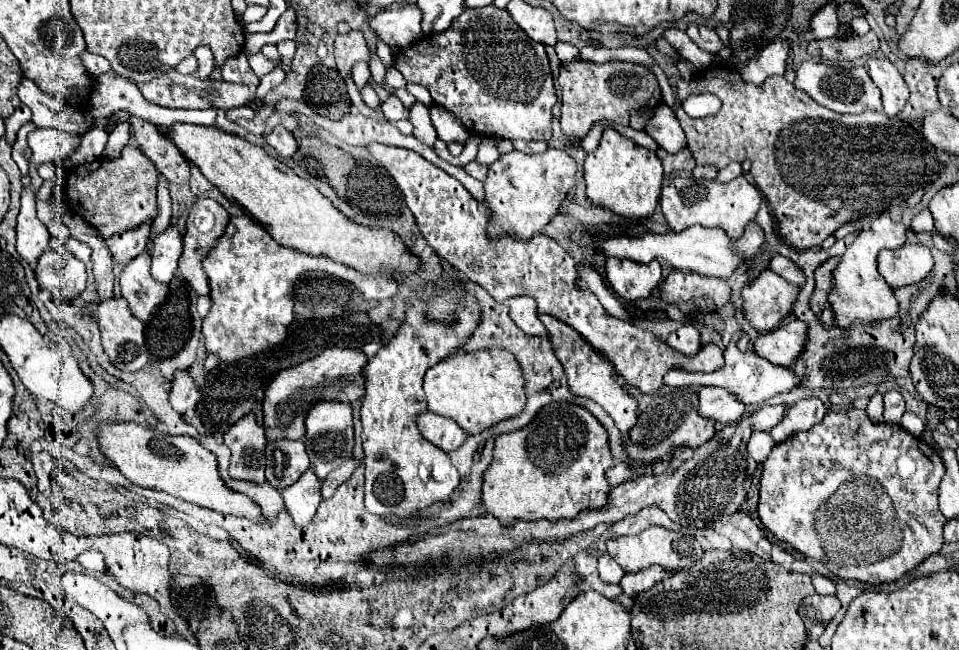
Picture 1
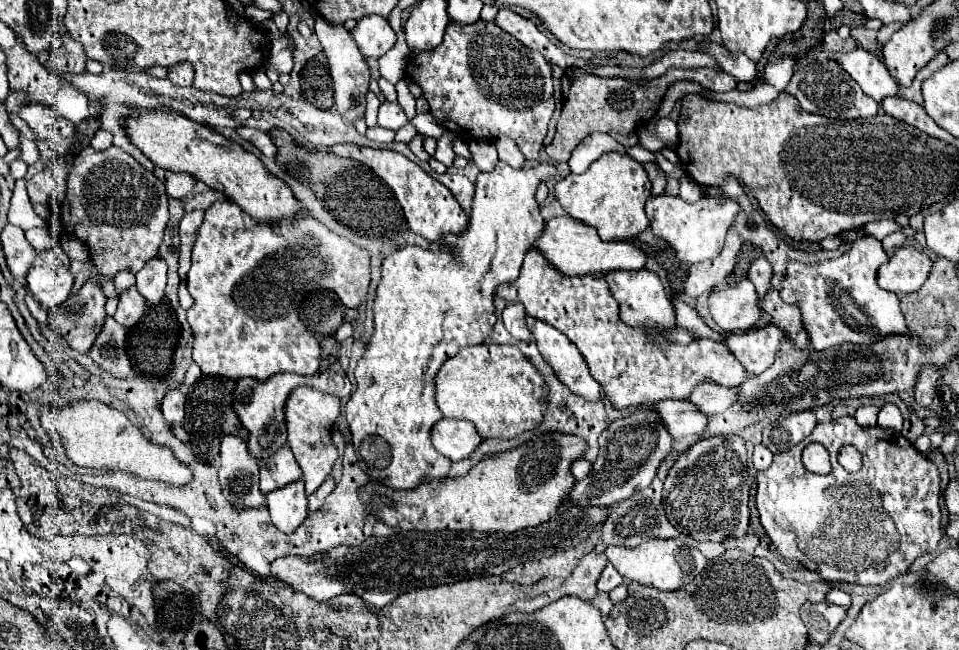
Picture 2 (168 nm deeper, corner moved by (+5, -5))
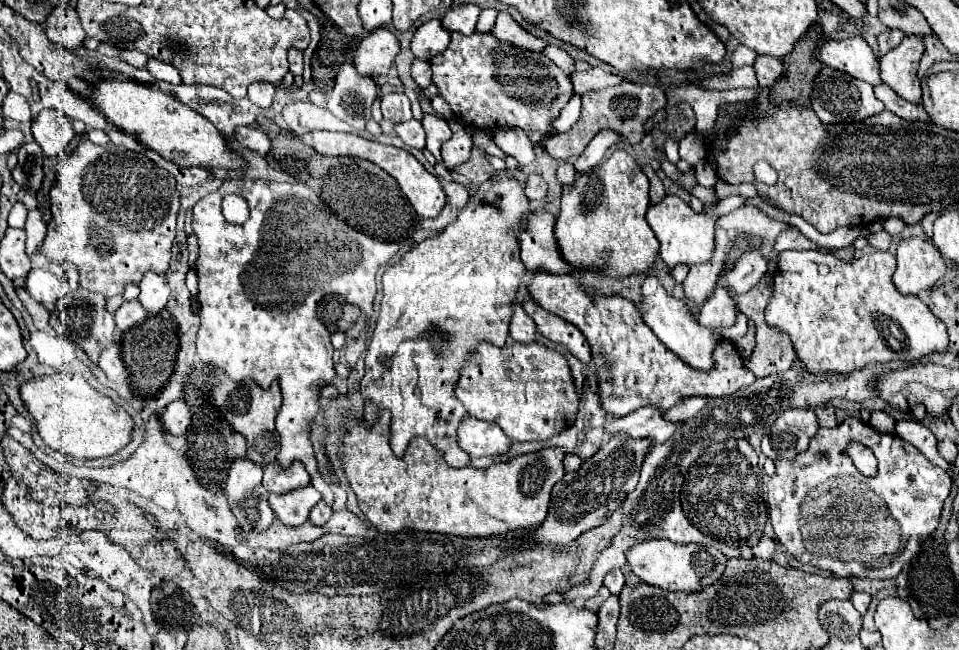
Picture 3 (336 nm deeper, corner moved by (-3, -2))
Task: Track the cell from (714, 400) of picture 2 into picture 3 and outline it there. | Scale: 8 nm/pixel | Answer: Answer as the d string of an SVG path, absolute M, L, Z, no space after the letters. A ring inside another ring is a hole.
M688 396L684 400L680 400L676 406L672 406L668 412L666 412L666 418L668 420L690 420L692 416L698 416L698 412L710 402L710 398L706 396Z

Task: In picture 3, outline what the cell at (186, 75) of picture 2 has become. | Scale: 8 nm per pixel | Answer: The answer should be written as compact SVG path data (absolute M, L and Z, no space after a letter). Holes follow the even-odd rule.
M152 58L150 64L148 64L148 72L156 78L156 80L164 80L164 82L170 82L170 84L180 84L182 82L182 76L180 76L180 70L170 66L170 64L164 64L162 60L156 60Z

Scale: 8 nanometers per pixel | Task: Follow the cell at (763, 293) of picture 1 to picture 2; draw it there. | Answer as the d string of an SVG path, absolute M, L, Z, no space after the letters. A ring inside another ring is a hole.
M742 279L734 287L712 291L708 309L722 331L748 331L762 315L758 309L758 295L748 279Z

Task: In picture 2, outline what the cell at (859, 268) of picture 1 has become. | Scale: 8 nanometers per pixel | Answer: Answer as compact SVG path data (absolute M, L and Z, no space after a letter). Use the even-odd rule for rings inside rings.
M860 237L838 259L820 263L792 261L786 267L780 297L788 305L800 307L802 327L814 351L824 351L842 343L872 345L888 335L910 335L898 305L898 295L884 291L876 283L876 271L888 261L882 243L874 237Z

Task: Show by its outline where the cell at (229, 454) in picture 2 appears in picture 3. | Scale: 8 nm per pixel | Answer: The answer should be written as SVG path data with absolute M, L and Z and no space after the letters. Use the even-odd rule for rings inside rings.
M234 458L228 480L226 480L226 496L234 516L238 518L240 528L244 530L264 530L274 520L274 512L268 506L268 492L262 486L262 466L256 466L248 458Z

